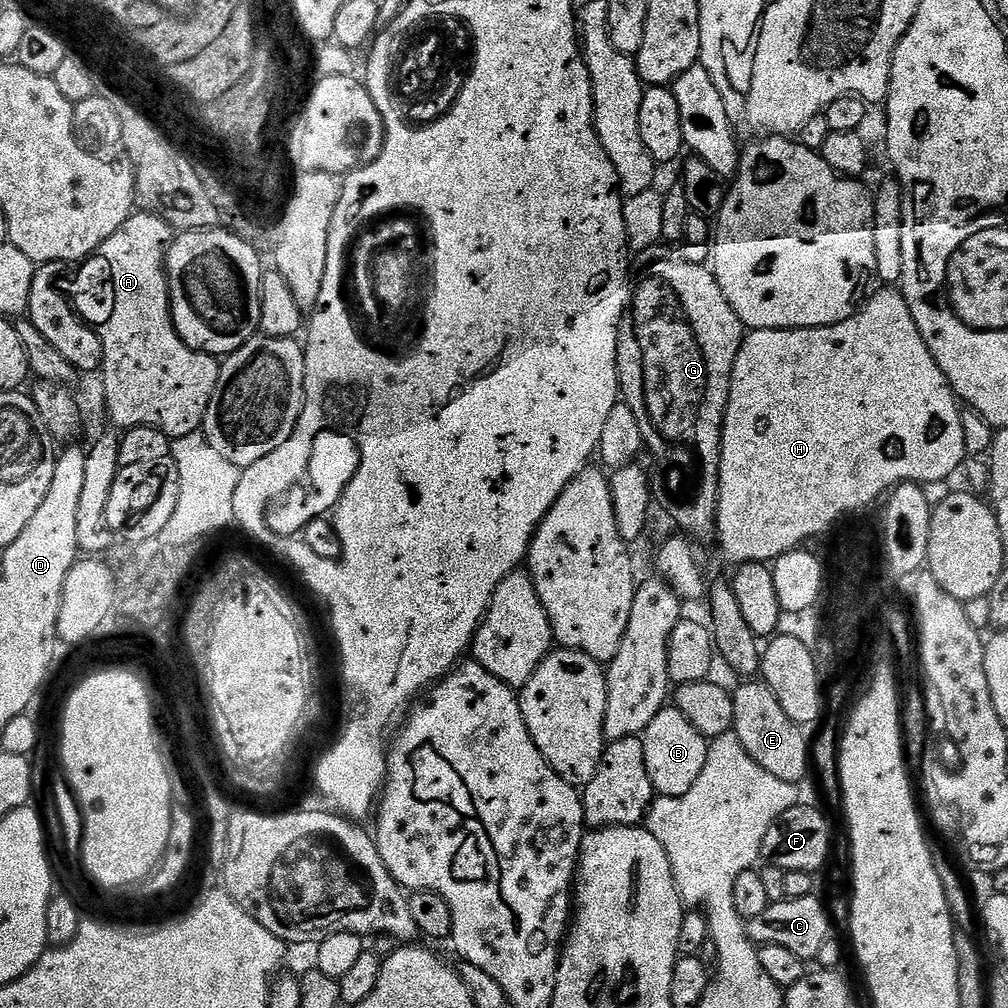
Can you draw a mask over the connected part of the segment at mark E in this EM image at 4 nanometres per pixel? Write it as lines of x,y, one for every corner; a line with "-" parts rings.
756,678
741,684
744,685
732,692
732,727
738,742
742,742
746,754
750,754
750,758
754,758
754,762
758,762
762,770
774,774
774,778
782,782
799,785
800,779
810,772
810,740
804,737
807,736
805,729
795,724
786,714
786,710
782,710
778,698
774,698
774,690
770,690
768,684

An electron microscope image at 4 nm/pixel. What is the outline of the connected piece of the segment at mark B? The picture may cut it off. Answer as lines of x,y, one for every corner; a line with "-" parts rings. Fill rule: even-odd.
665,706
654,718
654,722
650,722
650,726
646,726
642,739
644,741
644,753
646,754
646,774
650,774
652,787
659,795
681,796
694,786
694,782
698,782
698,778
706,766
709,741
677,708

